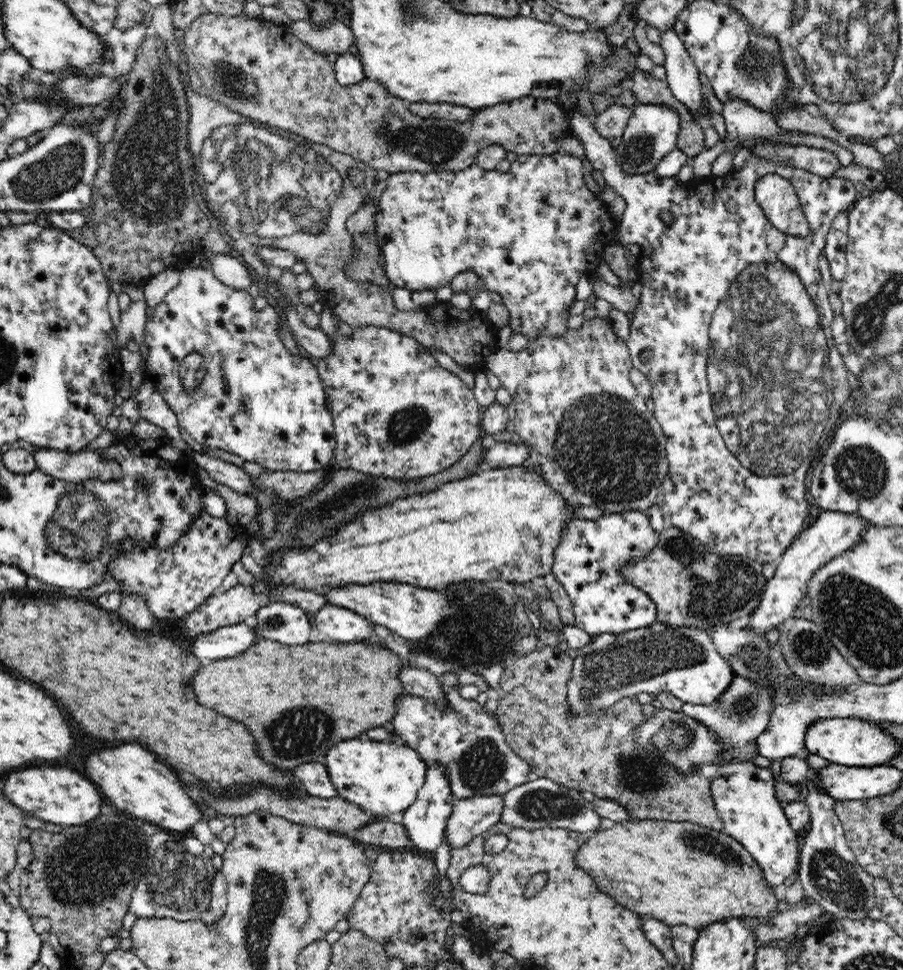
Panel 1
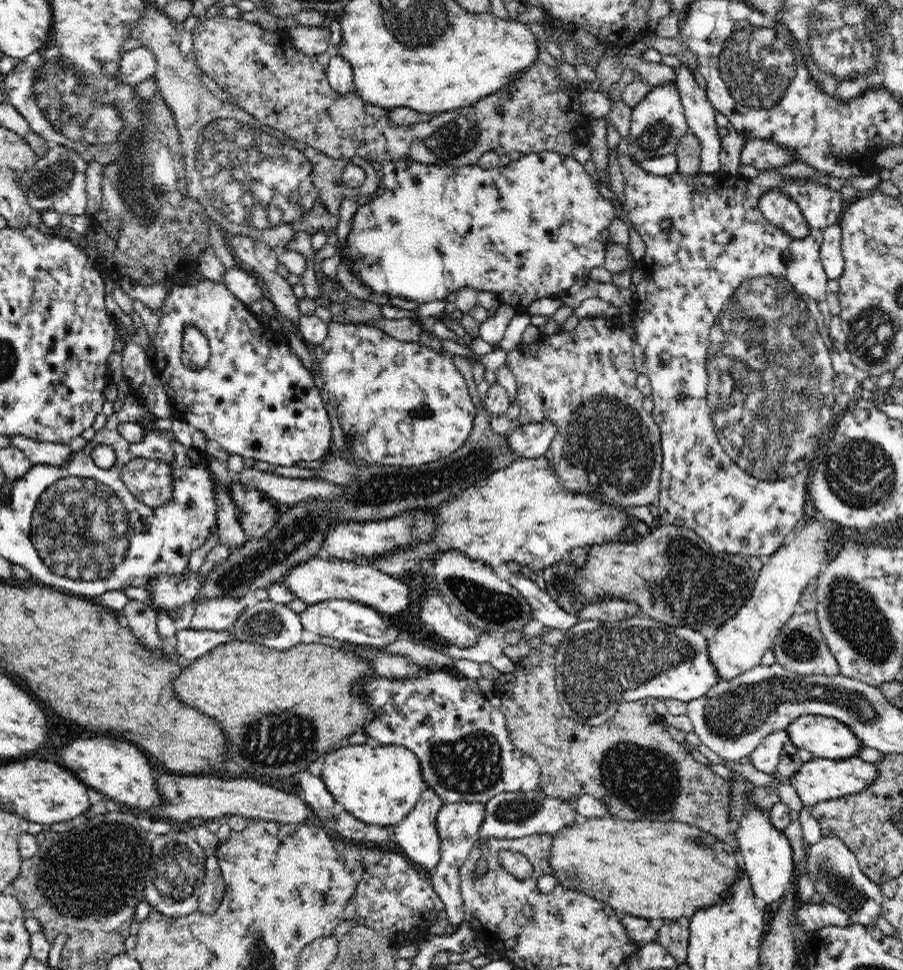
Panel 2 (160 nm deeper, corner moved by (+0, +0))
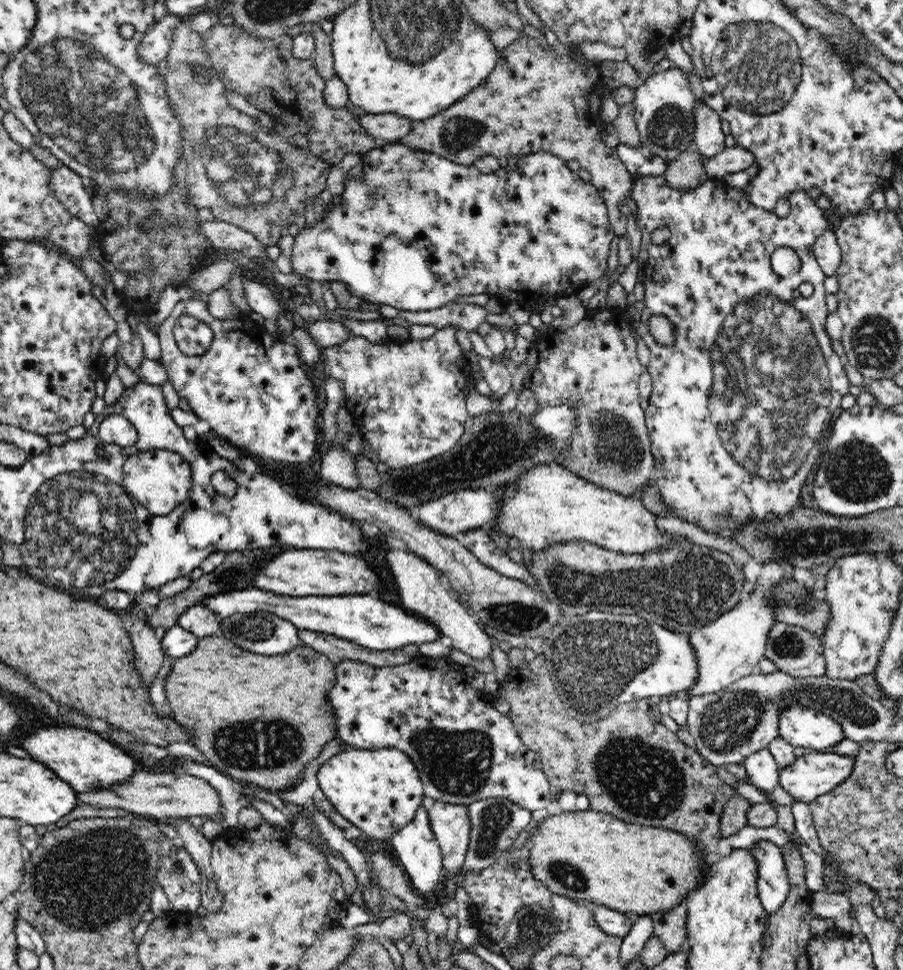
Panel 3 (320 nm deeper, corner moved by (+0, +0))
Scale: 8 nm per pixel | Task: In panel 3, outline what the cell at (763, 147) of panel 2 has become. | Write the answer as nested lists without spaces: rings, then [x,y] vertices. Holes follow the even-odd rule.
[[[726,147],[713,157],[704,157],[703,165],[711,178],[721,179],[725,174],[745,170],[755,162],[755,156],[745,148]]]

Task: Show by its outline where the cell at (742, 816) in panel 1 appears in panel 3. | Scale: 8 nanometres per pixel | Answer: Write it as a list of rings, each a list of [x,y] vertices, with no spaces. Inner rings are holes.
[[[769,840],[754,842],[751,854],[758,862],[757,891],[764,910],[770,915],[788,898],[790,885],[781,847]]]

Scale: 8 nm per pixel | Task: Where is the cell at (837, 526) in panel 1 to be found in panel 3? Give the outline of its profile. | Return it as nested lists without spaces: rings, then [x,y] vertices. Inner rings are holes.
[[[788,562],[763,563],[761,572],[752,592],[744,596],[727,613],[710,620],[702,628],[688,633],[690,646],[697,656],[698,676],[693,687],[680,698],[712,694],[730,686],[733,682],[759,670],[759,662],[765,656],[765,646],[770,627],[776,623],[774,616],[774,597],[772,589],[782,579],[793,578],[794,566]]]

